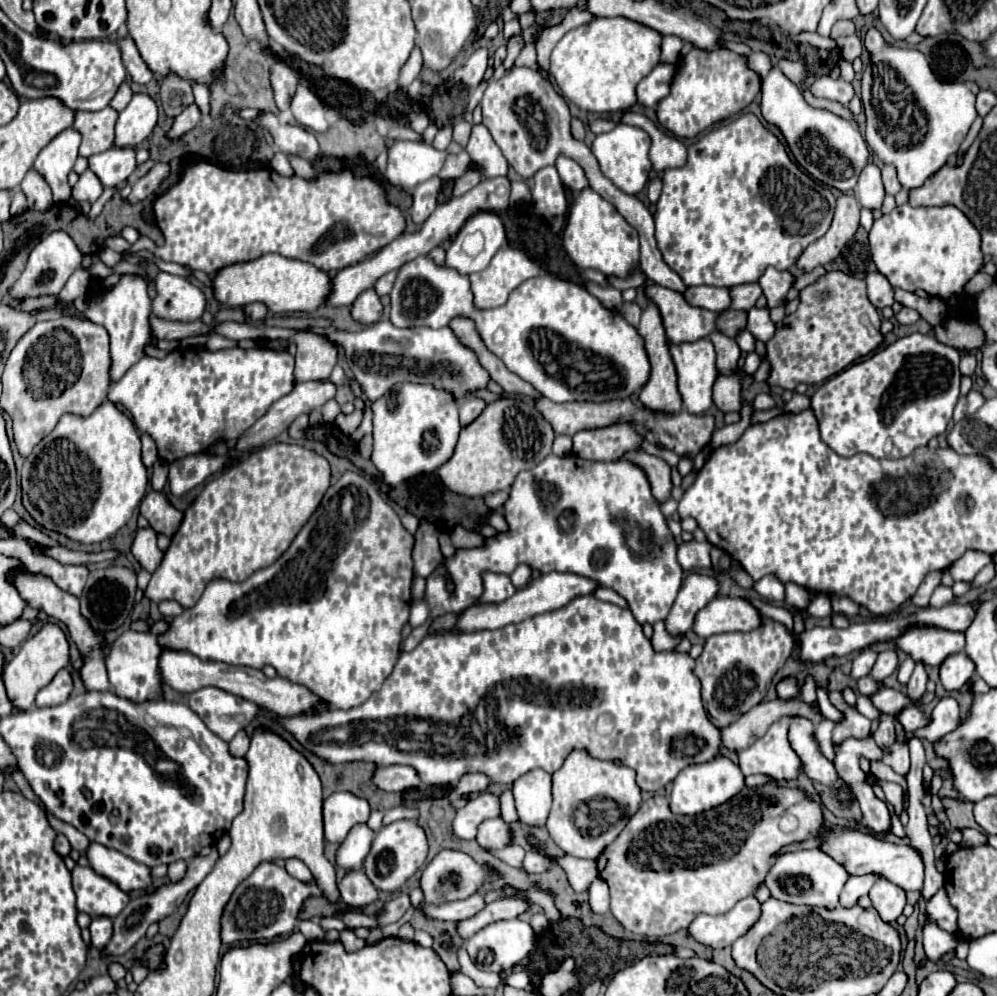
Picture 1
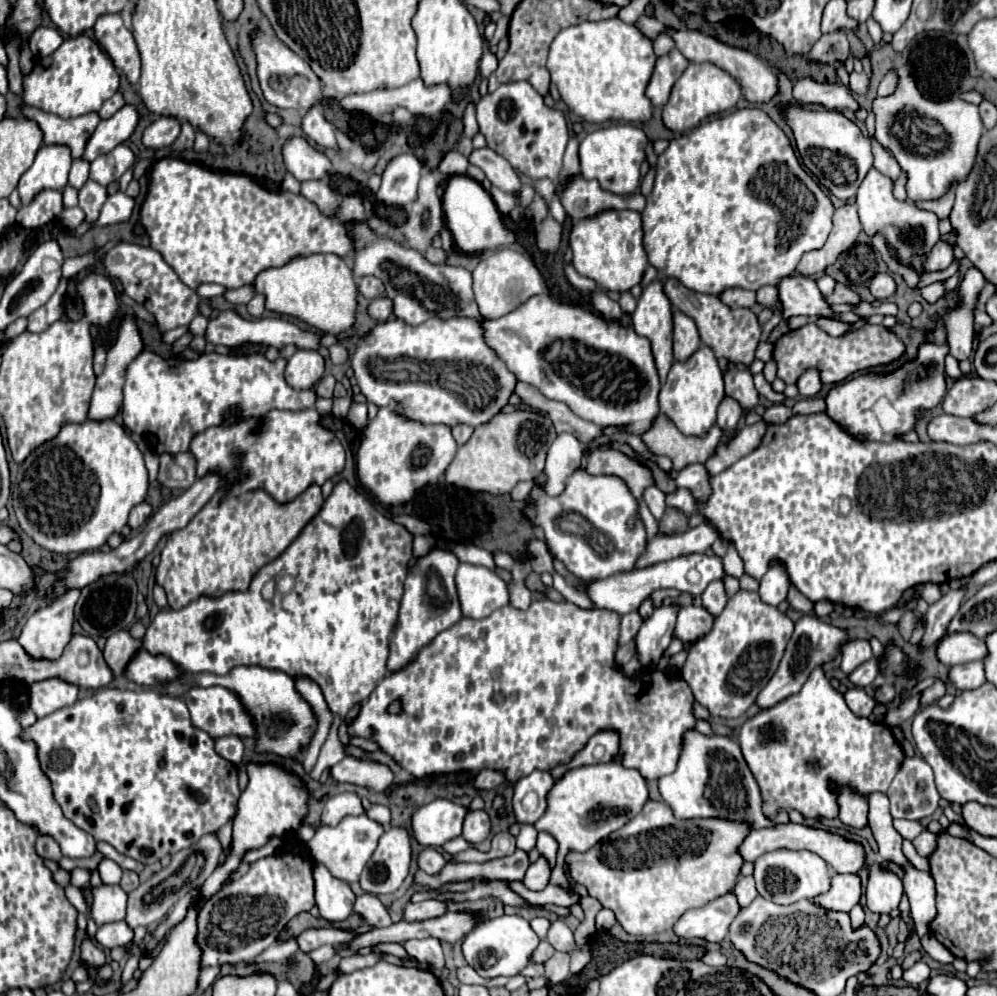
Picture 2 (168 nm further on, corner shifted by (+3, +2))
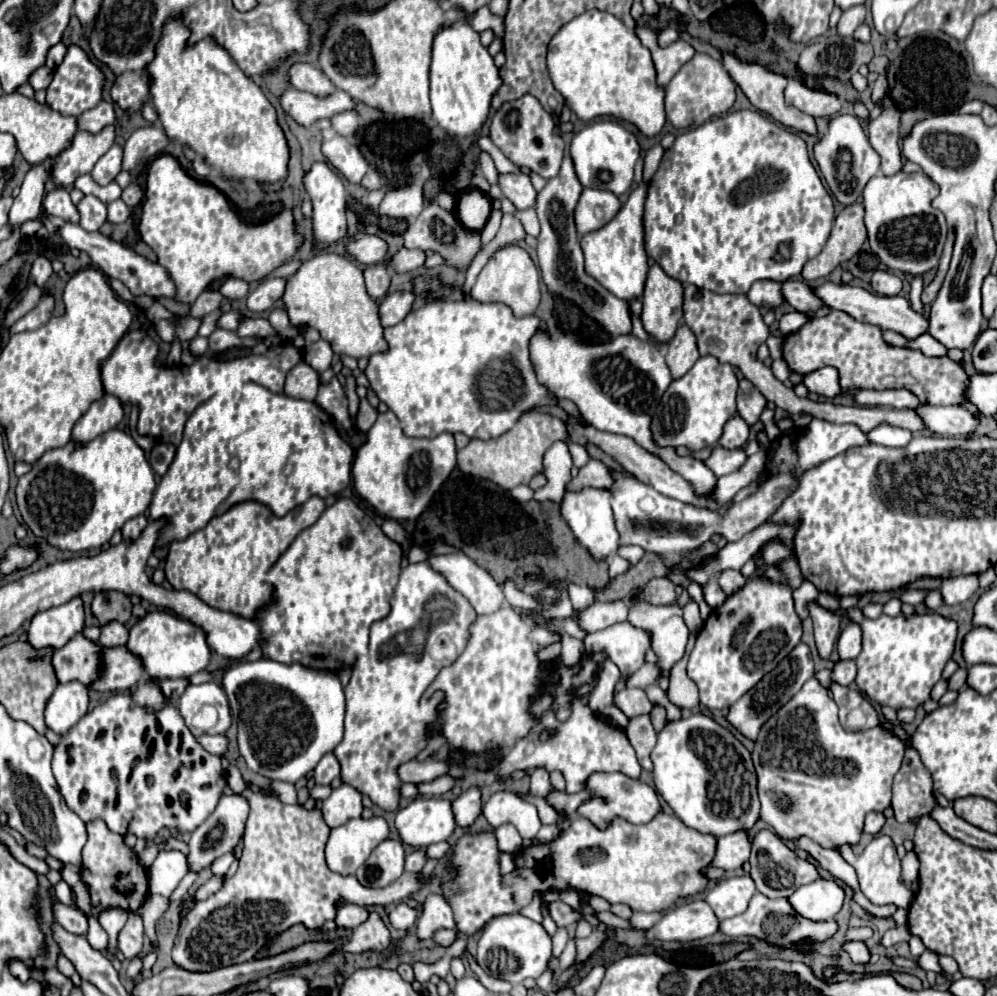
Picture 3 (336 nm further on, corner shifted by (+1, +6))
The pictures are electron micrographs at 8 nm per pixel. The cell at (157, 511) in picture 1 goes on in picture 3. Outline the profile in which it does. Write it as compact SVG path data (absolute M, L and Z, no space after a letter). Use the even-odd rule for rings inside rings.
M140 514L140 516L136 516L136 518L130 518L130 520L122 526L122 538L124 538L124 540L132 540L132 538L140 536L140 532L146 528L146 524L148 524L148 518L146 518L144 514Z

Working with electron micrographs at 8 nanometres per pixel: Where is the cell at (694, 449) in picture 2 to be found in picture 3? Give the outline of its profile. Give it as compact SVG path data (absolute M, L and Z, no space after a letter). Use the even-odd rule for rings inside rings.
M714 446L712 454L704 460L704 464L716 476L724 476L724 474L730 474L736 468L740 468L740 464L744 464L744 460L746 460L746 454L744 454L742 448L728 450L728 448L722 448L722 446Z

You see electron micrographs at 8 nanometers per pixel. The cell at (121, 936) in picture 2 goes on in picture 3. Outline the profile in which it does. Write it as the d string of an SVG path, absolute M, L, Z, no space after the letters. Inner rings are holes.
M130 914L126 926L120 930L118 934L118 950L126 956L126 958L134 958L140 954L142 950L142 940L144 940L144 926L142 926L142 918Z

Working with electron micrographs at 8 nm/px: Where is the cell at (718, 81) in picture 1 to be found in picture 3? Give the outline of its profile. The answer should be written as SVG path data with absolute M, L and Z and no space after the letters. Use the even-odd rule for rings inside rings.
M694 54L666 86L666 116L674 128L700 126L714 116L726 114L734 106L734 100L736 84L724 66L706 54Z

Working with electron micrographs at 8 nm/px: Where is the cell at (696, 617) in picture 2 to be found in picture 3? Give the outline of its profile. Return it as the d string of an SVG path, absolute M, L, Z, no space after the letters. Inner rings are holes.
M642 600L630 608L628 622L652 634L652 650L660 658L660 672L668 676L670 666L682 658L688 644L688 624L684 622L682 606L654 606Z

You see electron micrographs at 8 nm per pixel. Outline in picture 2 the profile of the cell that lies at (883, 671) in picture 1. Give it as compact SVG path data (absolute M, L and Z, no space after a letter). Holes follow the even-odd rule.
M872 658L872 660L860 664L854 672L850 672L850 674L848 674L848 680L850 680L854 686L866 688L866 686L870 686L870 684L874 682L876 674L878 674L878 666L876 666L876 660Z

